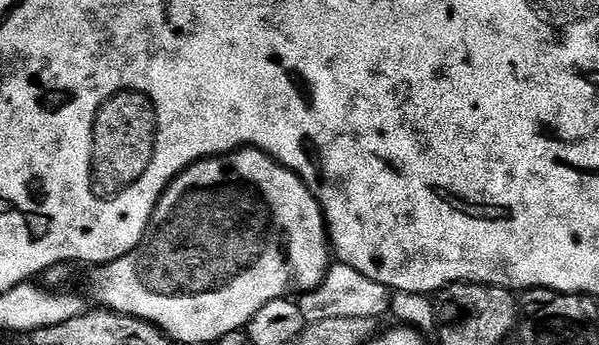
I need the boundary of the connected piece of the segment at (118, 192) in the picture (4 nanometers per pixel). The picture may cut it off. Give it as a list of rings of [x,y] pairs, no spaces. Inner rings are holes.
[[[114,89],[99,102],[95,118],[90,119],[89,169],[86,189],[98,204],[115,204],[146,178],[157,156],[160,131],[158,121],[144,97],[122,95]]]

